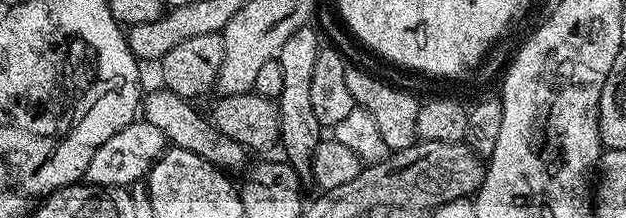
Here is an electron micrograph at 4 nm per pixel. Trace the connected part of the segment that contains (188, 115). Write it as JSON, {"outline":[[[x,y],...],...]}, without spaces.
{"outline":[[[157,86],[154,92],[146,91],[143,96],[143,118],[158,128],[159,134],[163,134],[172,147],[191,150],[191,154],[199,154],[199,158],[211,162],[226,174],[234,174],[241,167],[244,169],[250,163],[247,149],[235,142],[235,138],[227,138],[227,134],[216,128],[208,115],[200,116],[193,107],[185,97],[164,86]]]}

